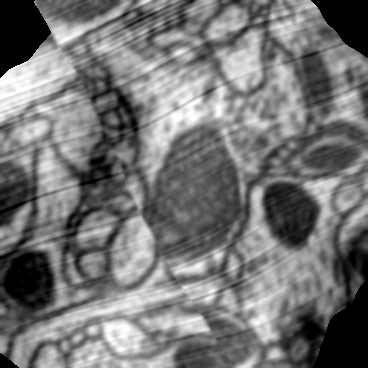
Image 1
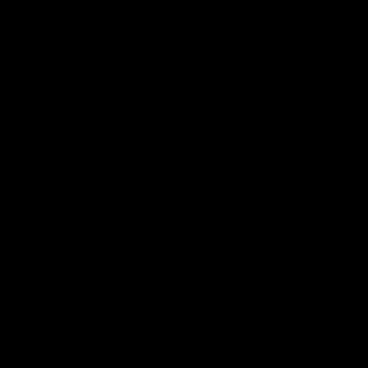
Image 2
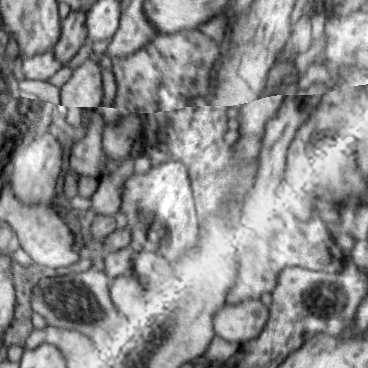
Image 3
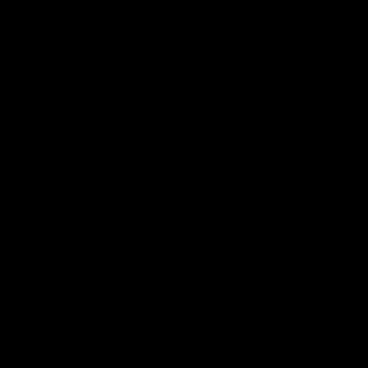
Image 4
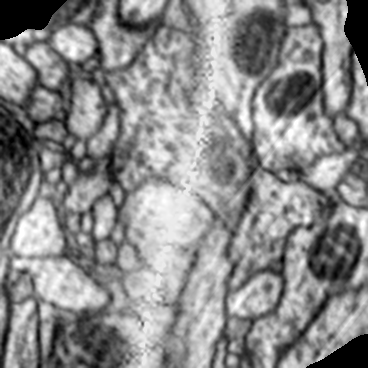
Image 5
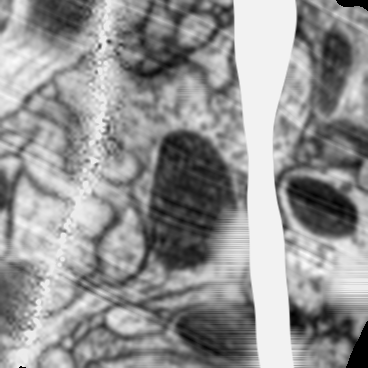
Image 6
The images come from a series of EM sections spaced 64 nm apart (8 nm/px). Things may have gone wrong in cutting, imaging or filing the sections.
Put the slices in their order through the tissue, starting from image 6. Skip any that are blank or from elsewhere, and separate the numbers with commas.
6, 1, 5, 3

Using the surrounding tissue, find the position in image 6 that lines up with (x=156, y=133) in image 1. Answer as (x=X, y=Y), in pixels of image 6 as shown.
(x=142, y=146)

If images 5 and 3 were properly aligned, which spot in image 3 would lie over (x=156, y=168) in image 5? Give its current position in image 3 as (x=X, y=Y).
(x=179, y=161)

